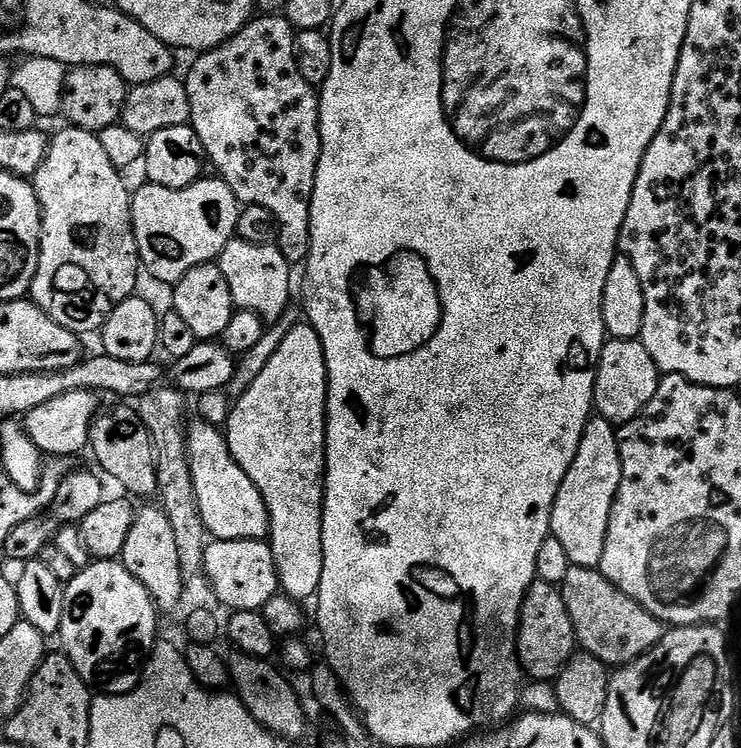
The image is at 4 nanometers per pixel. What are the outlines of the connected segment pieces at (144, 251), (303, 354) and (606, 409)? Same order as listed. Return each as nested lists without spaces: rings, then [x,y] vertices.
[[[201,178],[185,188],[146,183],[132,198],[132,229],[143,271],[168,286],[175,286],[199,264],[213,263],[236,236],[241,203],[219,178]]]
[[[301,322],[294,326],[294,330],[290,330],[290,334],[286,334],[282,346],[278,346],[278,350],[274,350],[274,358],[270,358],[270,362],[266,362],[266,366],[262,369],[262,374],[258,374],[258,378],[254,378],[251,386],[233,403],[232,412],[228,415],[226,435],[230,446],[230,454],[234,454],[234,462],[238,466],[242,466],[242,470],[246,470],[246,478],[250,478],[250,482],[254,482],[254,486],[258,486],[258,494],[262,494],[269,513],[274,514],[274,536],[276,532],[276,540],[274,539],[274,566],[280,579],[280,592],[289,596],[292,600],[311,601],[322,582],[322,562],[324,561],[324,547],[322,546],[324,469],[326,467],[326,449],[328,446],[328,367],[326,366],[326,358],[322,350],[322,342],[315,330],[312,329],[311,324]]]
[[[609,339],[596,364],[595,411],[614,426],[628,424],[647,406],[650,398],[654,398],[661,375],[660,367],[650,358],[650,350],[646,350],[643,340]]]

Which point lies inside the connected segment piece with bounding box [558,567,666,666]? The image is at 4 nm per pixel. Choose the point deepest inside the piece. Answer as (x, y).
(608, 624)

